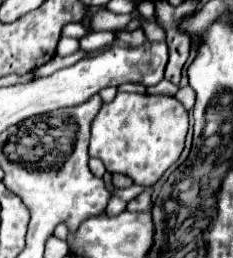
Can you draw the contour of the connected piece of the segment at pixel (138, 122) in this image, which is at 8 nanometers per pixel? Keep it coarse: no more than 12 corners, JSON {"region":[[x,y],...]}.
{"region":[[118,92],[92,122],[90,156],[156,184],[180,158],[188,112]]}

